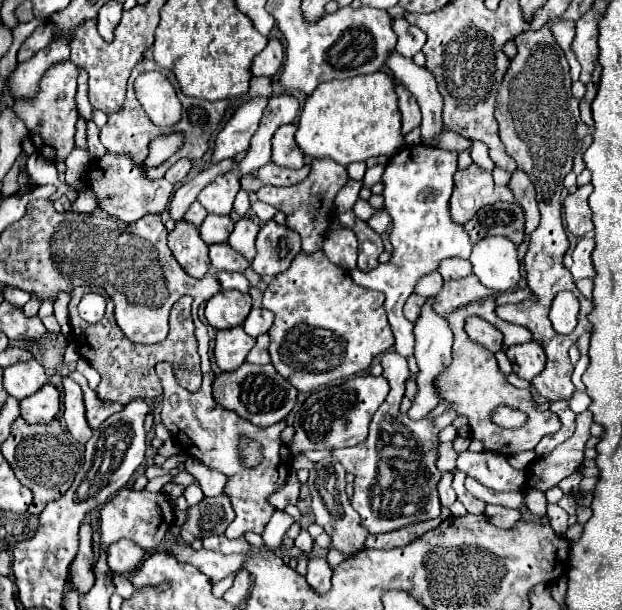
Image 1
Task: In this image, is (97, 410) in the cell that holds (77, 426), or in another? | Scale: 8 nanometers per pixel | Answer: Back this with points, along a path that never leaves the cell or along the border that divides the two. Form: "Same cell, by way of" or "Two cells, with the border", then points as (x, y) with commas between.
Two cells, with the border (69, 375), (69, 377), (72, 378), (72, 380), (75, 380), (82, 389), (86, 420), (88, 421), (88, 424), (90, 425), (90, 428), (93, 431)

